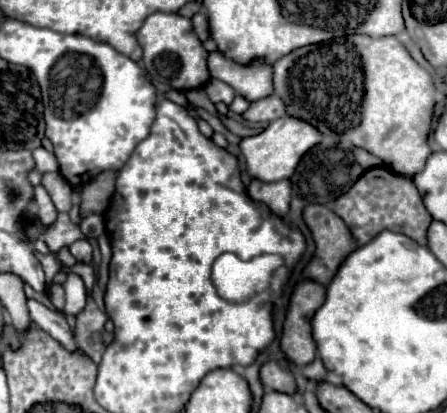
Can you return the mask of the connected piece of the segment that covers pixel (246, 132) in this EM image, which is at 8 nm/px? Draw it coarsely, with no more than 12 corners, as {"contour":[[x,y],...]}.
{"contour":[[218,116],[230,132],[241,138],[259,134],[263,129],[249,128],[229,118]]}

